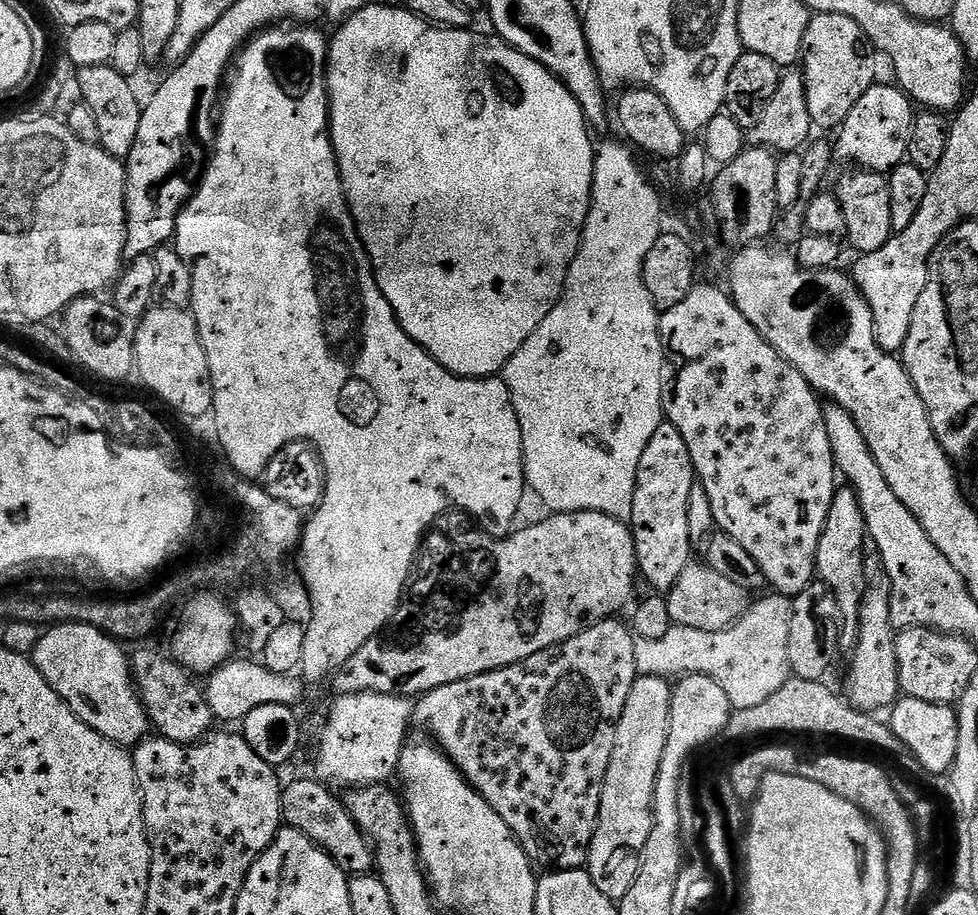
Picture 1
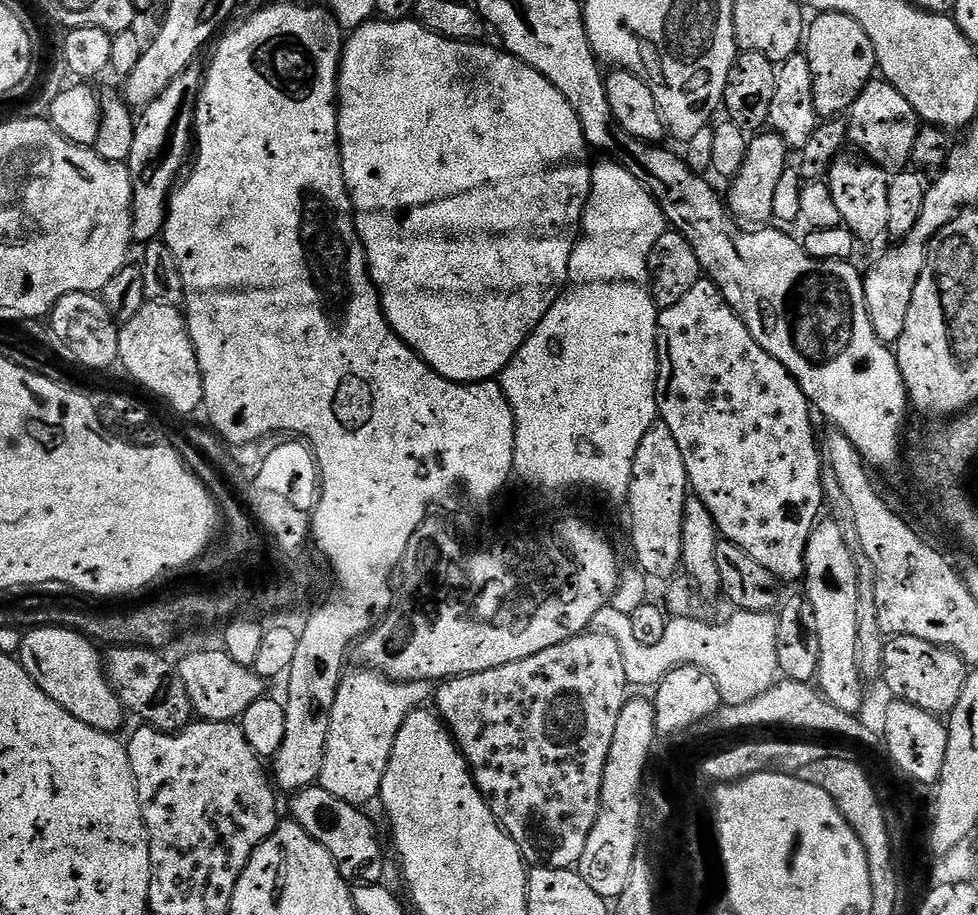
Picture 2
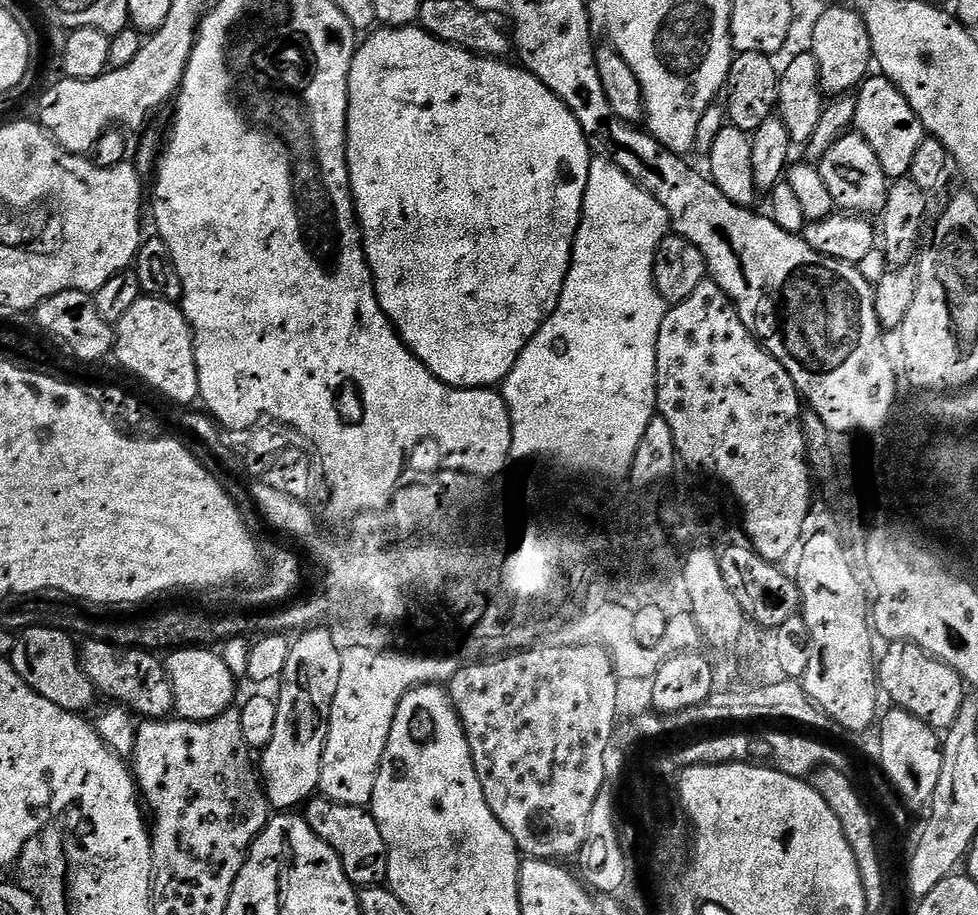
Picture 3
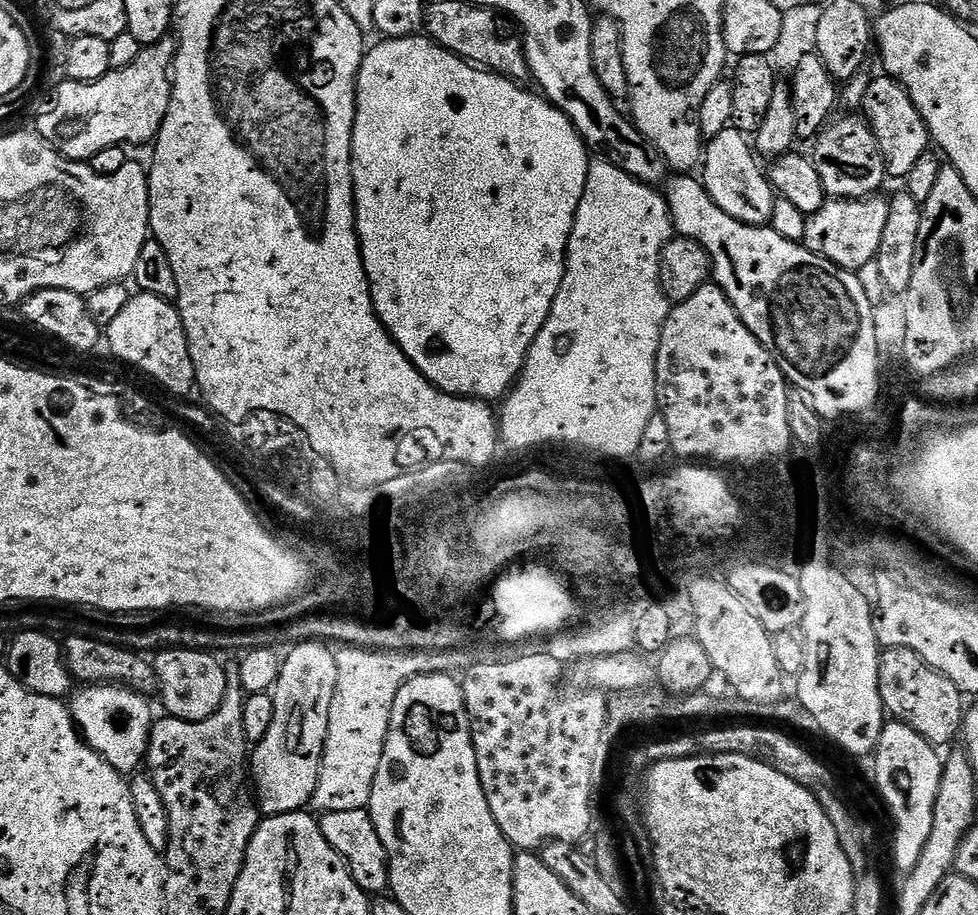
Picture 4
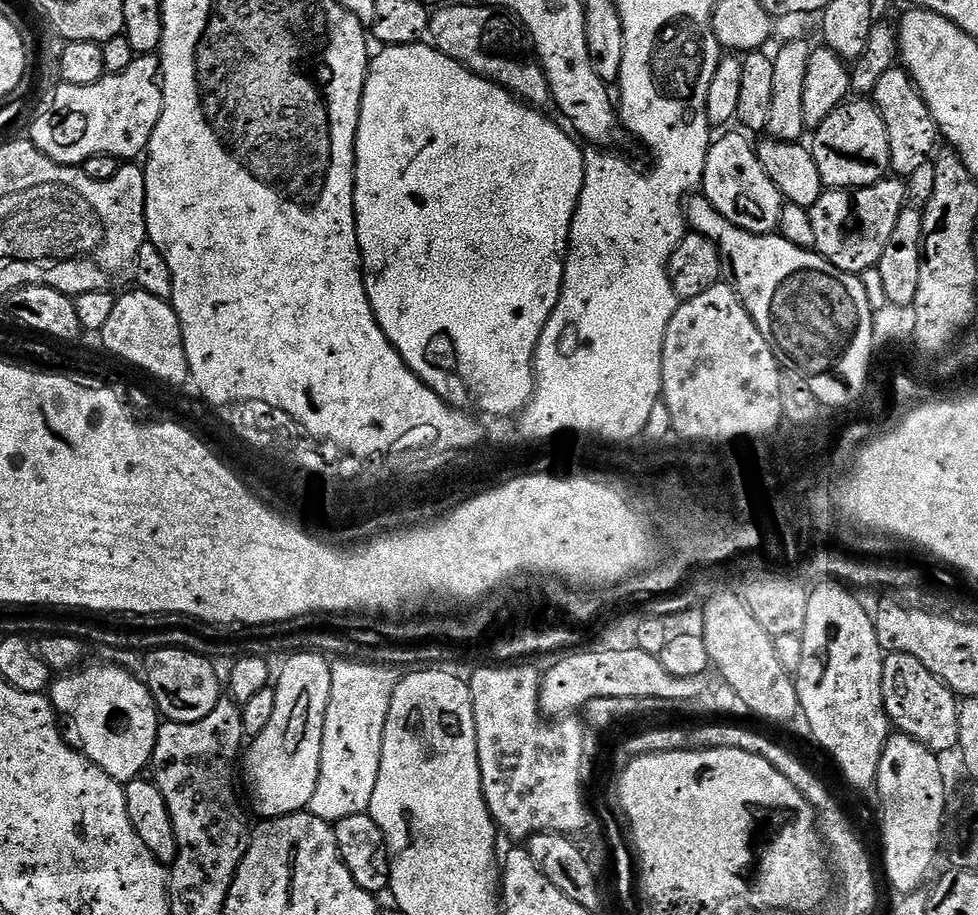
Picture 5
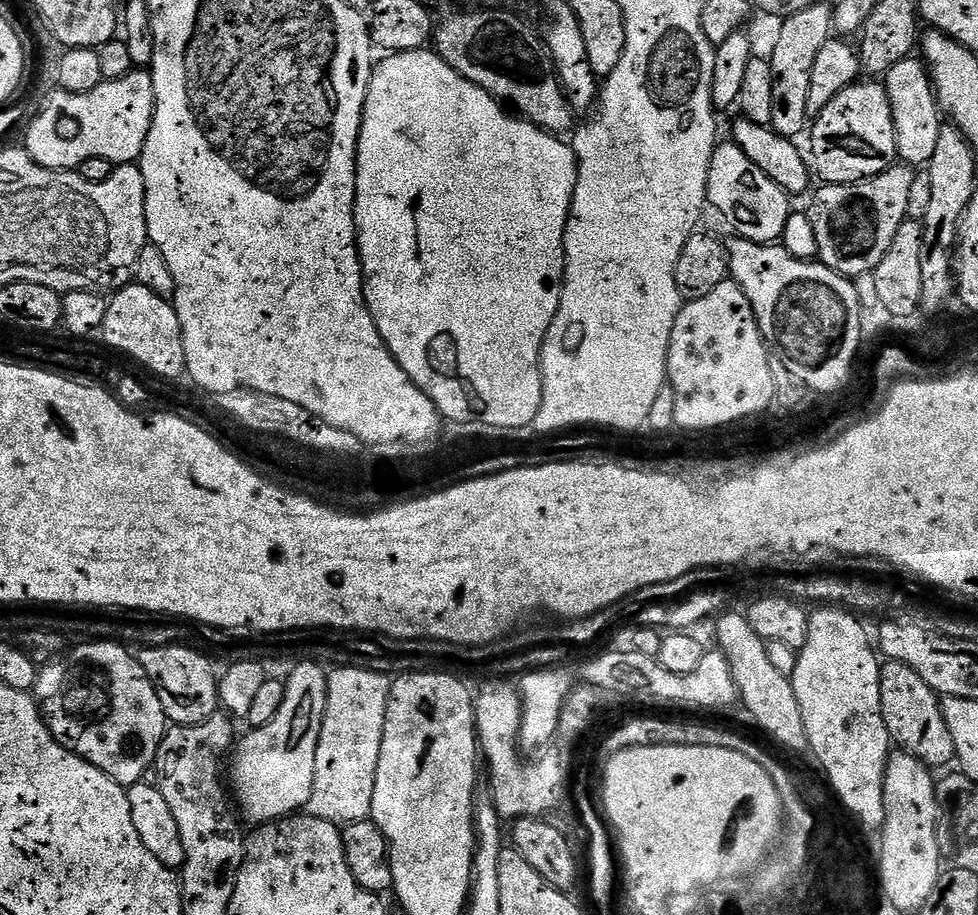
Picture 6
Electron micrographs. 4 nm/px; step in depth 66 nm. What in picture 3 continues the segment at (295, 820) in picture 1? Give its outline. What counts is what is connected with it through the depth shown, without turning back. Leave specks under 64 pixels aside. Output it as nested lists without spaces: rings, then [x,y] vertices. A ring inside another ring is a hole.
[[[313,798],[307,801],[302,815],[308,825],[338,854],[350,882],[357,889],[379,888],[388,883],[388,847],[378,830],[378,822],[367,807],[346,806],[333,800]]]

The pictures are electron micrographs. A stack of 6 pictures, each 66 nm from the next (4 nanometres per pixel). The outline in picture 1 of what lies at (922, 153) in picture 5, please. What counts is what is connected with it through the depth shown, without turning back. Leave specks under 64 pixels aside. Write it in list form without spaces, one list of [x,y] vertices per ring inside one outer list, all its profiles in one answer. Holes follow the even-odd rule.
[[[895,83],[873,84],[850,110],[843,128],[834,140],[834,152],[844,160],[857,160],[861,169],[887,174],[899,164],[905,163],[910,142],[910,130],[914,119],[914,104]]]

